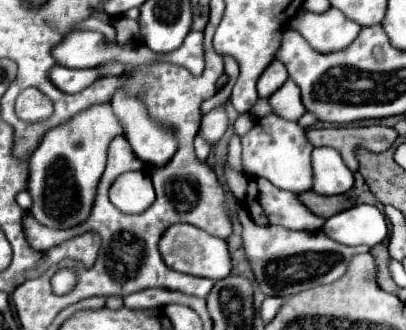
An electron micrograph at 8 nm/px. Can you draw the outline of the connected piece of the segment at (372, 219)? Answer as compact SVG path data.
M357 204L325 220L323 232L345 246L375 246L387 236L385 216L369 204Z

